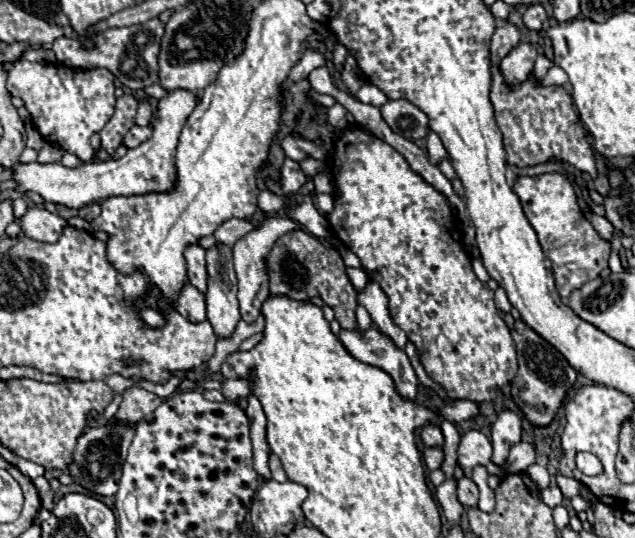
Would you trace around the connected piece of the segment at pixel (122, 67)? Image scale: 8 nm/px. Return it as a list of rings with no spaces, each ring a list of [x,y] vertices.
[[[158,18],[148,20],[146,24],[126,26],[126,28],[108,28],[94,38],[94,48],[84,48],[84,42],[72,38],[54,40],[54,54],[60,64],[68,68],[108,68],[126,88],[142,90],[158,82],[158,50],[164,36],[162,22]]]

